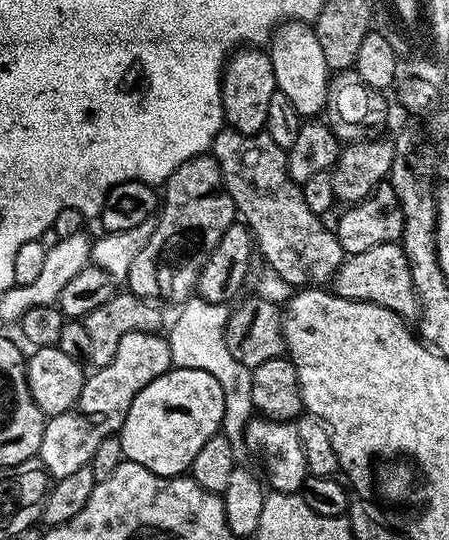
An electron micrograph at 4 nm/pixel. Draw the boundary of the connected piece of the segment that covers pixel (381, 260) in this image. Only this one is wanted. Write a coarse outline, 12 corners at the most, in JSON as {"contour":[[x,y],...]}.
{"contour":[[397,242],[346,255],[331,288],[402,318],[417,295]]}

